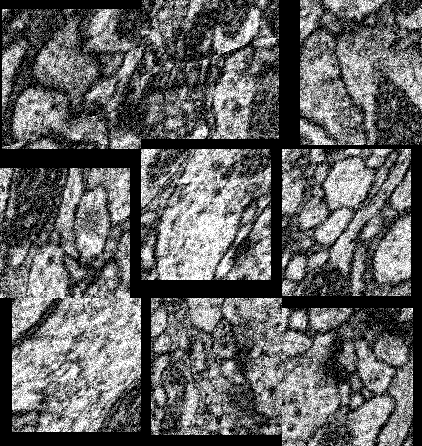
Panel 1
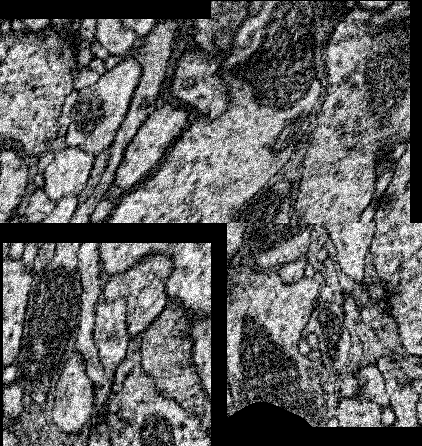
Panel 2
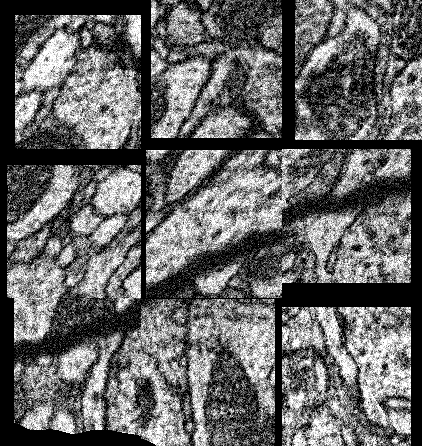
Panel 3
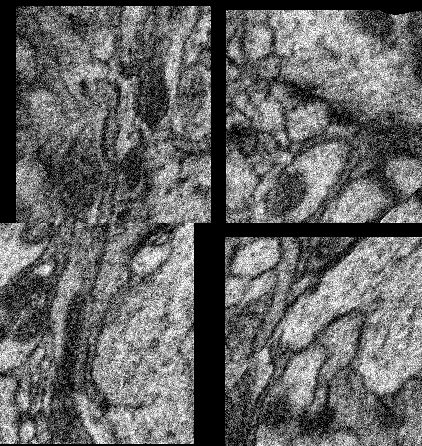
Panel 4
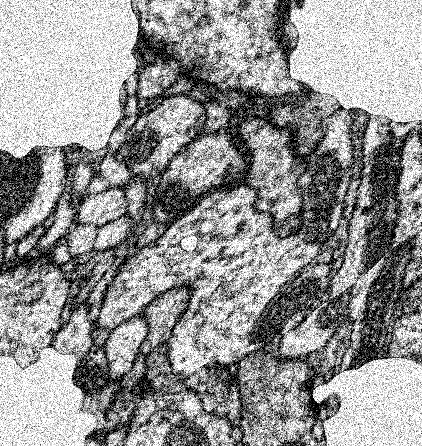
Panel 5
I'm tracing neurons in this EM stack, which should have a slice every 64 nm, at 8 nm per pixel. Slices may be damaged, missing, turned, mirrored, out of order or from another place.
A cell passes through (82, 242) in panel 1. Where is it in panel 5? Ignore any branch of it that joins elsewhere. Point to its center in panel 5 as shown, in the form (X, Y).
(122, 346)

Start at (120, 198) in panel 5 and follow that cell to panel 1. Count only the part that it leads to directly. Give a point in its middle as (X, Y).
(347, 185)

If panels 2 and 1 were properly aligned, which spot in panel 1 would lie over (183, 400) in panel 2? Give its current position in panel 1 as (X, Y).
(331, 118)

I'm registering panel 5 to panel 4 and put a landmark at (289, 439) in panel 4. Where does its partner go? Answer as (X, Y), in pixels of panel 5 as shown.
(104, 413)

